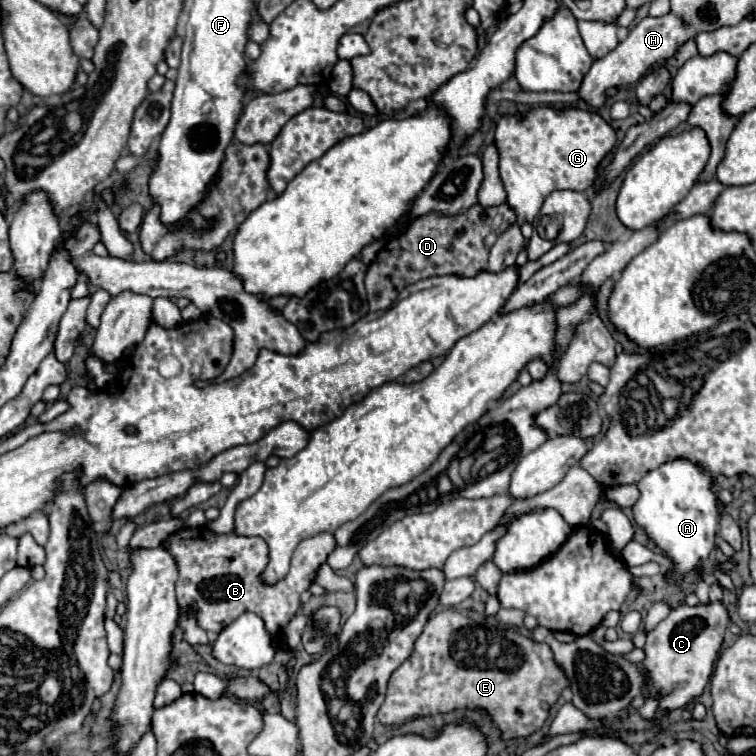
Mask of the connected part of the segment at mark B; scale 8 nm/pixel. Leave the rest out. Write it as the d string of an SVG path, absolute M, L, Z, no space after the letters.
M204 526L180 528L162 542L162 548L174 556L180 570L180 578L176 582L180 614L192 612L200 628L222 632L242 612L254 612L266 622L268 632L278 634L296 616L300 608L300 594L310 588L316 570L334 550L334 536L330 532L322 532L302 540L292 556L290 572L276 584L266 584L254 576L254 572L262 572L268 564L268 546L258 536L238 536L236 532L216 534Z

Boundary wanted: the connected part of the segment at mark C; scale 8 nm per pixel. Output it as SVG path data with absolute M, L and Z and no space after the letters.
M710 602L708 606L700 604L694 608L680 604L672 608L670 614L646 636L640 668L646 676L644 692L650 698L658 698L658 708L686 708L704 692L722 646L726 626L728 614L722 602Z

